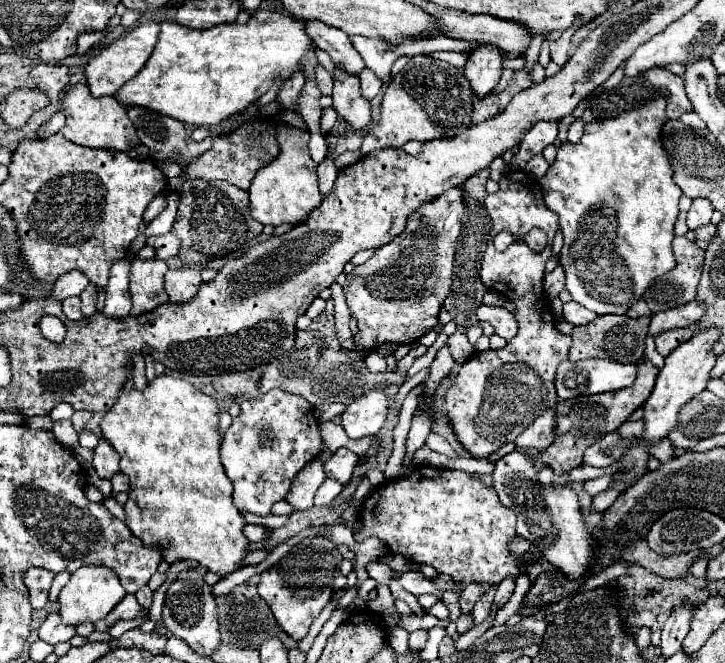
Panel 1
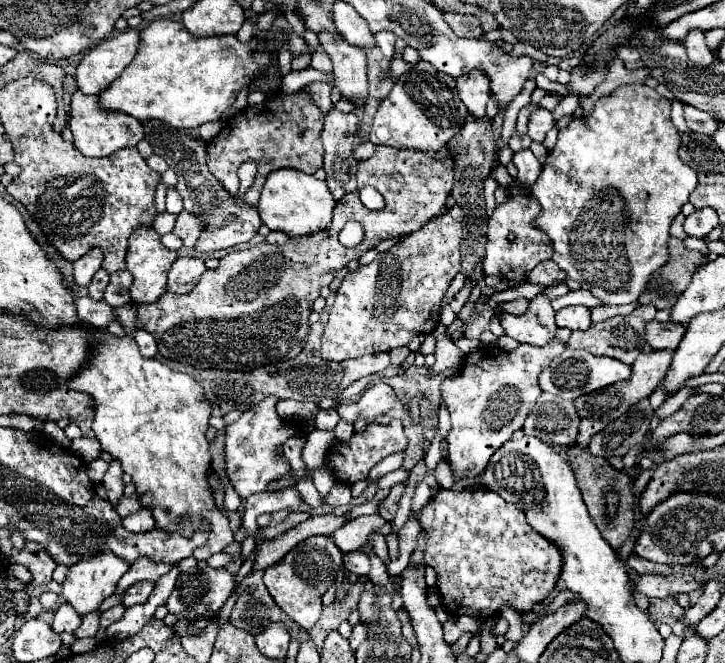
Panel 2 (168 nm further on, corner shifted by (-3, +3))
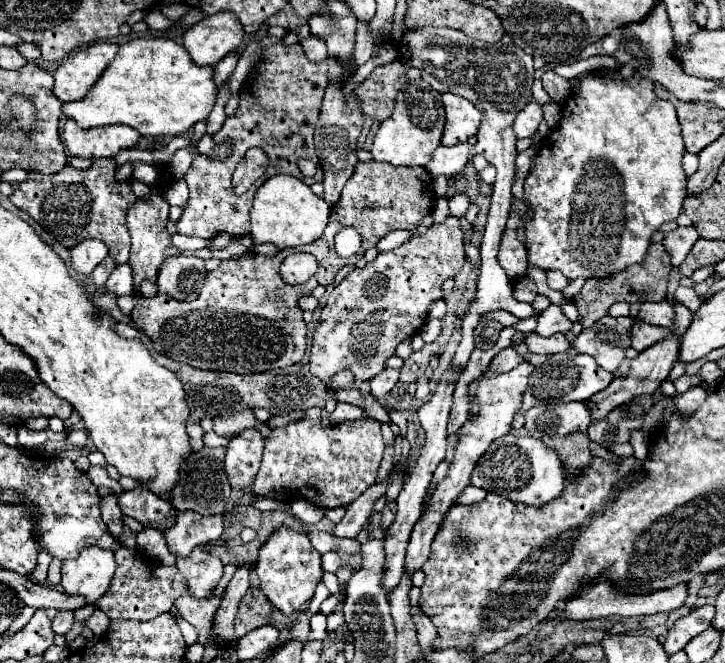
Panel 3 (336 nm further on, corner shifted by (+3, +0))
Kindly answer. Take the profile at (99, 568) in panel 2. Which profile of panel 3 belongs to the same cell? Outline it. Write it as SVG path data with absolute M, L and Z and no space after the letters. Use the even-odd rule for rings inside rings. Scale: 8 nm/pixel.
M84 548L76 560L62 564L62 588L70 596L84 596L86 604L100 600L114 578L116 560L112 550Z

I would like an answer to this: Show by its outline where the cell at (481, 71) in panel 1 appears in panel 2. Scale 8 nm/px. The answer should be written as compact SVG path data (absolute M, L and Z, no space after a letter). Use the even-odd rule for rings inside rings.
M480 71L462 75L456 81L456 91L472 117L480 119L486 115L486 103L490 99L490 85L488 85L488 79Z

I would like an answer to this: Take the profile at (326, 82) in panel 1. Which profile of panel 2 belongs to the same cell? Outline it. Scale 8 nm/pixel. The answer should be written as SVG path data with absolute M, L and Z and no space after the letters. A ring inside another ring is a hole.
M322 47L312 53L312 63L310 63L310 67L318 69L318 71L324 71L324 73L332 73L332 71L330 71L330 57L326 55L326 51L322 51Z

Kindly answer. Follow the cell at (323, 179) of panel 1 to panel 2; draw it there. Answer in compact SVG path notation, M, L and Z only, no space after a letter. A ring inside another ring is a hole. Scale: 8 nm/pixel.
M328 111L324 117L324 131L322 131L322 143L324 143L324 171L326 181L330 181L330 191L336 197L344 197L350 191L356 191L356 165L352 153L354 135L358 131L358 115L356 113L340 113L340 111Z

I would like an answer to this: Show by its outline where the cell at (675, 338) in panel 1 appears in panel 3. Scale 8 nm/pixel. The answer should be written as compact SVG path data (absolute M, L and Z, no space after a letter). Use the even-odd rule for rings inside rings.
M634 322L634 326L632 326L632 348L642 352L642 350L654 346L656 342L668 338L670 334L672 334L670 328L652 326L652 324L646 324L646 322Z

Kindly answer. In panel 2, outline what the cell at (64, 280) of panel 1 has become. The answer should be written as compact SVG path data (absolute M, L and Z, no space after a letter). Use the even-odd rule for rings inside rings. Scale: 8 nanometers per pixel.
M90 249L90 253L86 253L78 261L74 261L74 281L76 281L76 285L86 287L90 283L90 279L94 277L94 273L100 269L102 259L104 259L104 255L102 255L100 249Z

